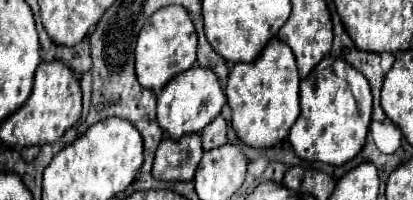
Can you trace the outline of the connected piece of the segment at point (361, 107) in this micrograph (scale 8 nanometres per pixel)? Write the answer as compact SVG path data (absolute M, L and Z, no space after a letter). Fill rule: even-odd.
M326 56L320 66L300 82L300 108L298 122L288 134L298 158L340 166L352 160L364 146L372 114L372 94L364 74L348 66L348 62Z

